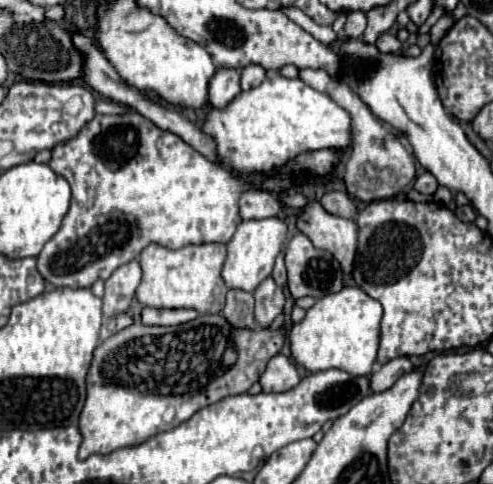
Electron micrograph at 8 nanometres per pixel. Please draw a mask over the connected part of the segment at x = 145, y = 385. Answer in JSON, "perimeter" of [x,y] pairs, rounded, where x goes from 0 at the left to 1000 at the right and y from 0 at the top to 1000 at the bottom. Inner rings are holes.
{"perimeter":[[[406,651],[381,667],[357,676],[296,676],[288,667],[268,667],[264,676],[219,696],[191,721],[187,754],[174,779],[178,820],[158,866],[158,886],[166,899],[158,944],[174,948],[191,936],[215,940],[243,924],[288,915],[320,890],[349,886],[377,866],[385,866],[402,845],[430,837],[462,816],[499,812],[535,771],[544,746],[568,729],[576,717],[576,680],[552,684],[548,676],[523,680],[483,680],[471,676],[454,651]],[[292,804],[389,804],[369,816],[349,812],[300,812]]]}

